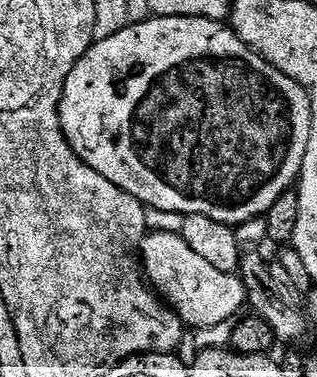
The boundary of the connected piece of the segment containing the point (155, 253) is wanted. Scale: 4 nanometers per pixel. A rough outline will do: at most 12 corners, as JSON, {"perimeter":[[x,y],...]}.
{"perimeter":[[181,234],[142,240],[145,278],[187,328],[229,324],[246,303],[237,274]]}

